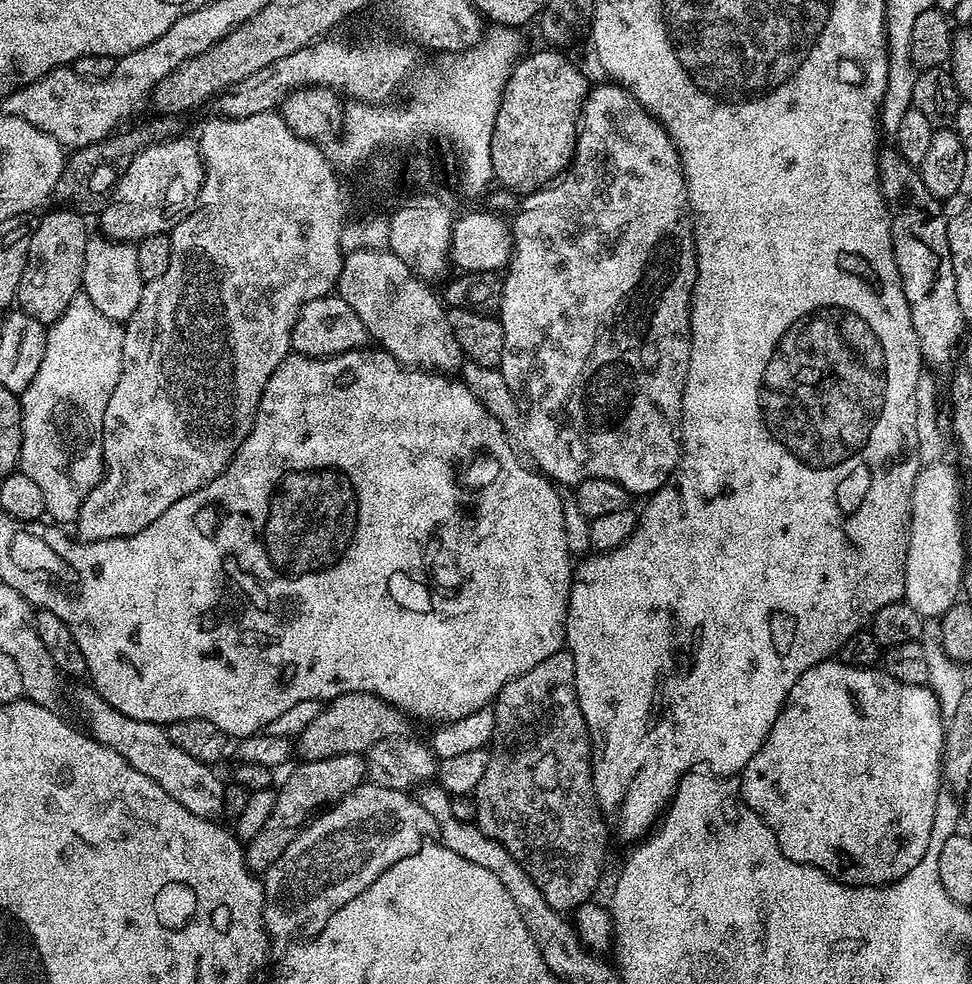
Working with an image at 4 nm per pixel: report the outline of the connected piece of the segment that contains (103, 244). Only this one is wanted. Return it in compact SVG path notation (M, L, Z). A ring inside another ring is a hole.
M96 234L89 239L84 255L82 291L113 322L126 322L138 310L146 281L138 270L137 245L132 242L113 242Z

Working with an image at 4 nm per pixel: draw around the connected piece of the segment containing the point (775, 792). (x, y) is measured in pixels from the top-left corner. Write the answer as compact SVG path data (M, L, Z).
M839 659L824 660L810 670L806 670L794 682L790 694L780 707L778 718L770 730L770 734L762 742L758 754L750 758L742 775L739 777L740 795L762 818L762 822L776 833L776 841L790 858L799 864L809 864L832 876L840 884L853 884L860 888L863 884L893 884L901 880L907 872L914 870L918 862L922 862L922 854L926 854L926 844L930 837L930 826L933 823L935 803L942 791L942 757L944 754L945 719L939 708L938 698L931 689L922 684L898 682L894 677L883 671L871 668L855 668L840 663Z

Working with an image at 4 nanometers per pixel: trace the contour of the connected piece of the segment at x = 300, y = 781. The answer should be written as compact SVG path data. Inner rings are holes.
M338 754L334 758L321 760L306 760L297 763L297 768L284 780L284 785L276 792L274 810L270 810L270 818L262 825L262 830L247 841L244 848L244 860L253 873L262 874L294 842L294 838L305 824L313 819L314 814L327 809L346 794L365 783L365 757L360 754Z

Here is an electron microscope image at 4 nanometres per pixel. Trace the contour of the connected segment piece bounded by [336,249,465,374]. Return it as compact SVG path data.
M358 249L347 253L336 288L338 295L356 311L358 318L362 318L369 337L401 364L441 374L461 371L465 358L458 342L454 342L441 297L437 293L435 296L428 289L431 287L393 252Z

